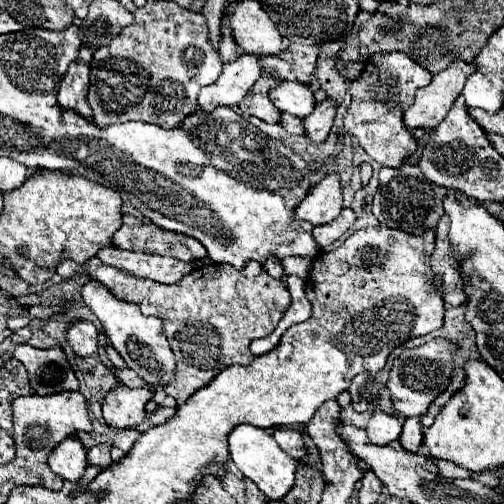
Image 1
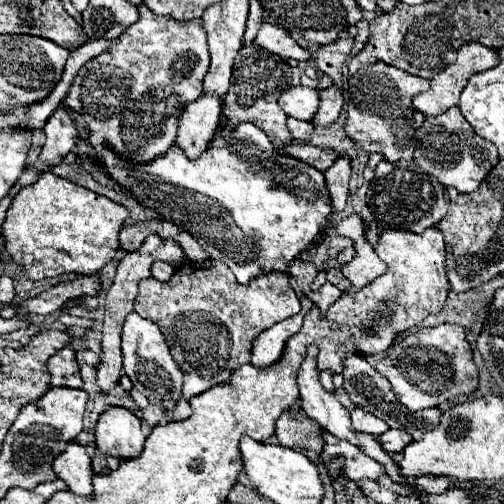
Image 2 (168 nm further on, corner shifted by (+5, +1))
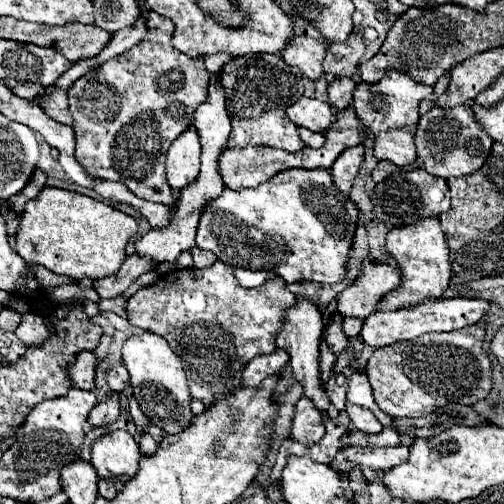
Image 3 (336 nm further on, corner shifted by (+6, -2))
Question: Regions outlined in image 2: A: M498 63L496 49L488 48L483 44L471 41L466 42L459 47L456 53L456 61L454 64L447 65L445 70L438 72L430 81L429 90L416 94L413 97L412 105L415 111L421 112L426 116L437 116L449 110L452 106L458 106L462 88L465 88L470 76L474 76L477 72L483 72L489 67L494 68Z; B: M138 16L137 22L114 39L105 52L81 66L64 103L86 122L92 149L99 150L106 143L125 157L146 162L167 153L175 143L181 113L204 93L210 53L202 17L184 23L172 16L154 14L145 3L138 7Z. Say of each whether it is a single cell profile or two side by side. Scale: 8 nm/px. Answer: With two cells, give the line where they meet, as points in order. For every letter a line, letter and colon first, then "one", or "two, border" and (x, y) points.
A: one
B: one

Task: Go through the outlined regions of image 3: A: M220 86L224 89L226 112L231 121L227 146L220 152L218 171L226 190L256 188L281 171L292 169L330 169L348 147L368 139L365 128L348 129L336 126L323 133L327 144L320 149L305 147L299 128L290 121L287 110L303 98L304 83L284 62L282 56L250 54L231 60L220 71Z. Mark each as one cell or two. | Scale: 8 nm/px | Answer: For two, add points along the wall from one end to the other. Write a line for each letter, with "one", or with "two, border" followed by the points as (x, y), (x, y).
A: two, border (227, 146), (243, 147), (251, 144), (289, 151), (305, 147)

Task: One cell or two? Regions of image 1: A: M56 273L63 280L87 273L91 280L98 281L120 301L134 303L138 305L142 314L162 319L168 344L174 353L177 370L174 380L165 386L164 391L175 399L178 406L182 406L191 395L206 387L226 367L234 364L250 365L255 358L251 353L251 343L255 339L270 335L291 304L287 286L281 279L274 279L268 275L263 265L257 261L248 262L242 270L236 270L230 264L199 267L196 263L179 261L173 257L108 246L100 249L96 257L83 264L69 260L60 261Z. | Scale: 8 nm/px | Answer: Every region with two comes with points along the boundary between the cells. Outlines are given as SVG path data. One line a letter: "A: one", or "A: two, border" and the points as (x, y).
A: two, border (96, 256), (133, 276), (165, 284), (175, 282), (196, 264)

